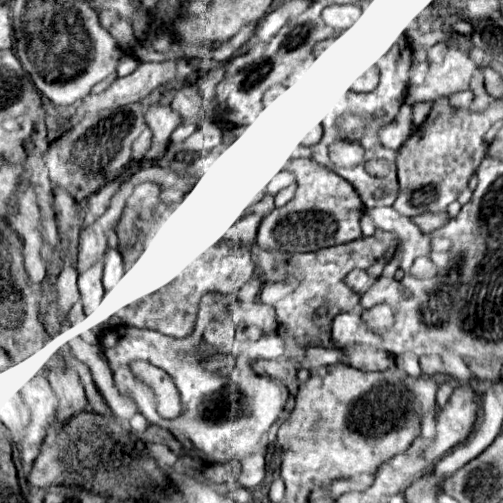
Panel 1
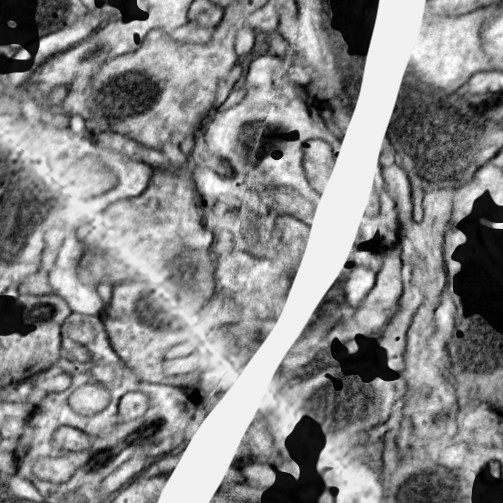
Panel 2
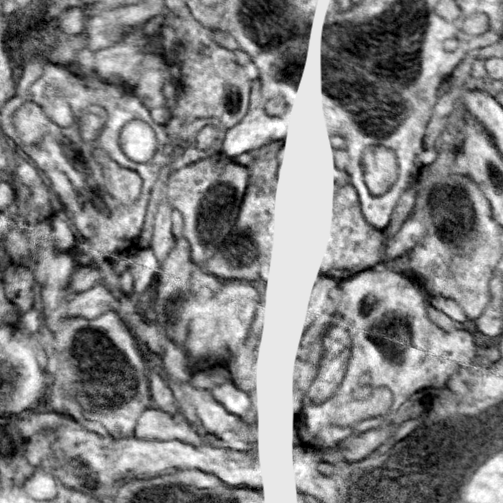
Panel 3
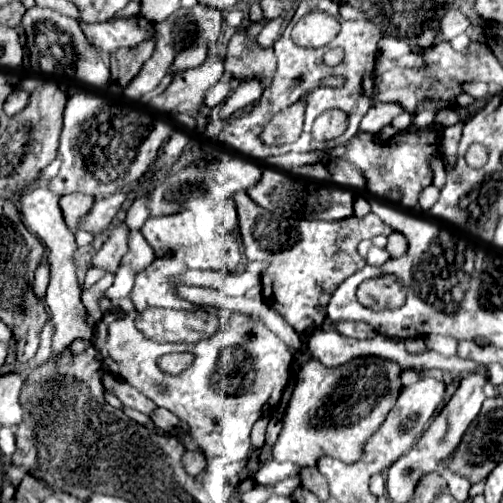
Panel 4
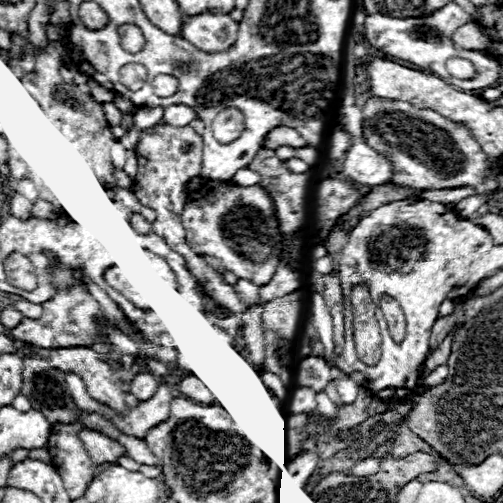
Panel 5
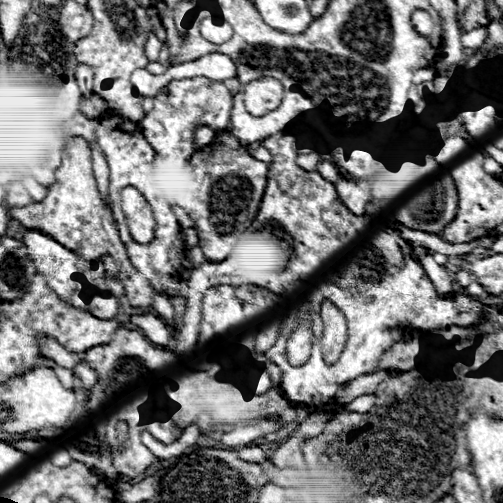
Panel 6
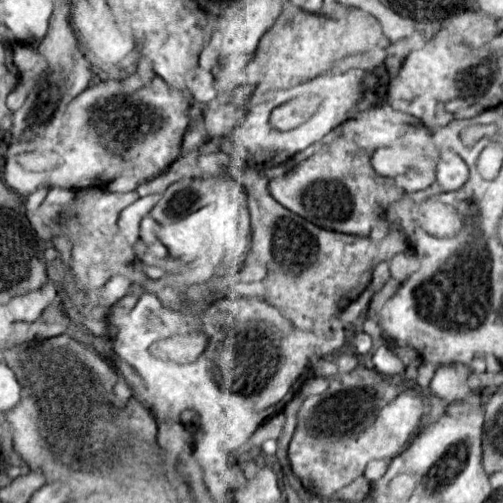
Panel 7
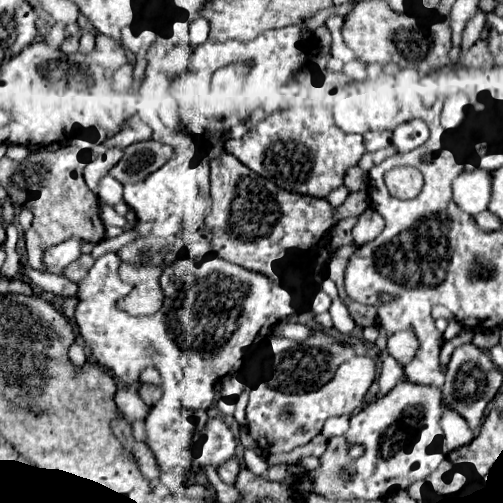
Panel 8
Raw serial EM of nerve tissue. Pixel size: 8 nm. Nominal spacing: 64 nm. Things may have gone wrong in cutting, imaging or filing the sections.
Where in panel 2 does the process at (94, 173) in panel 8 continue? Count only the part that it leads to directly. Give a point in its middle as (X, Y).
(386, 291)

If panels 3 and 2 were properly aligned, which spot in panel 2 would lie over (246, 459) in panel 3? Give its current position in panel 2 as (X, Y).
(418, 265)

